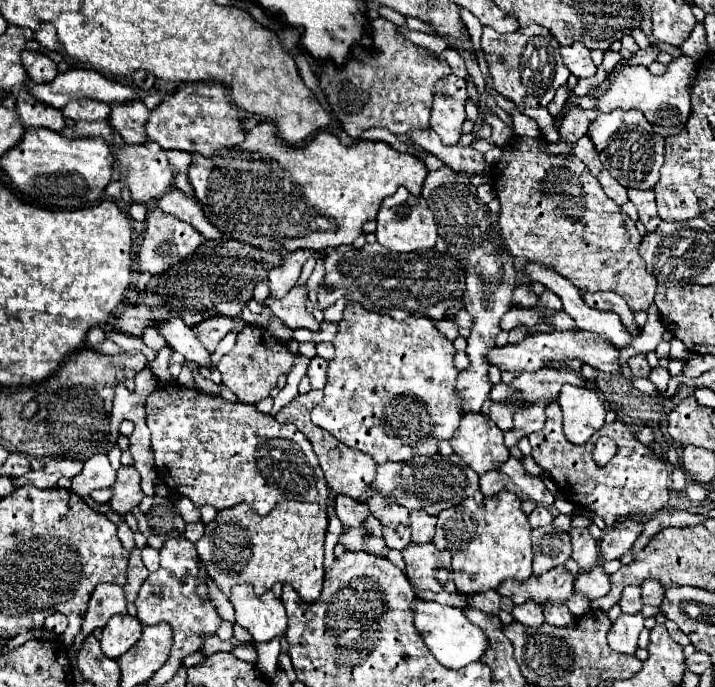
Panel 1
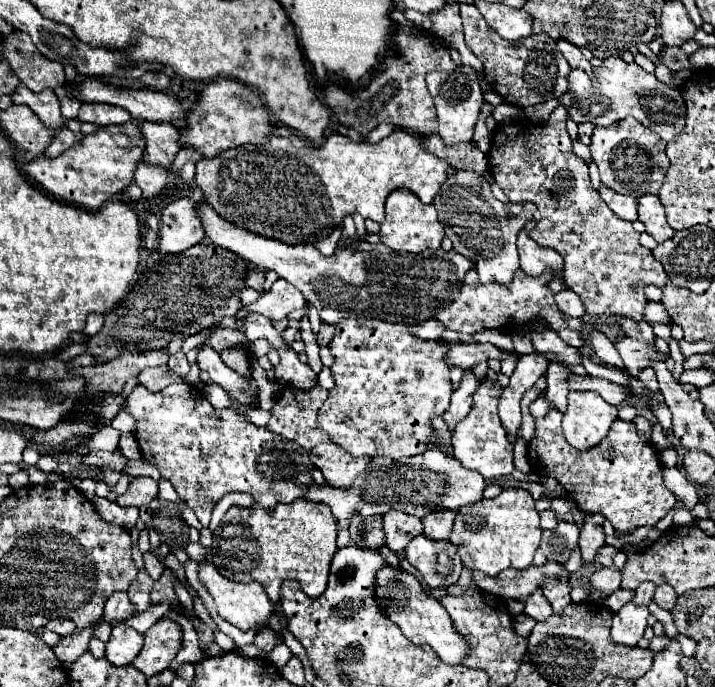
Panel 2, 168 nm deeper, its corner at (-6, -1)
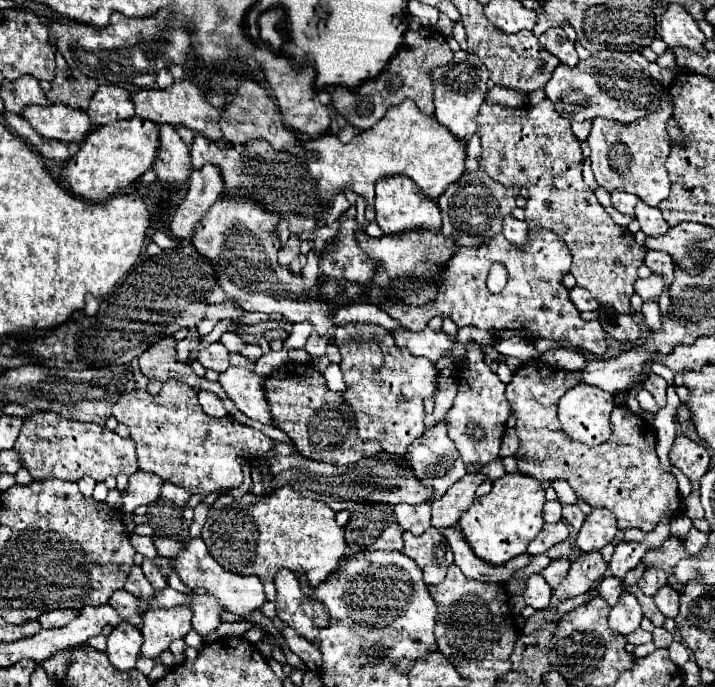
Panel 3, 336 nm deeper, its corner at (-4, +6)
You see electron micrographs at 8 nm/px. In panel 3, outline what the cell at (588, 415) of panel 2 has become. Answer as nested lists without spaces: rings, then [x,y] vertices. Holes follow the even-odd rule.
[[[577,384],[571,390],[567,390],[559,400],[557,412],[559,412],[561,428],[571,440],[577,440],[589,446],[603,444],[605,440],[609,440],[609,414],[613,406],[615,406],[613,394],[601,392],[601,388],[593,388],[589,384]]]

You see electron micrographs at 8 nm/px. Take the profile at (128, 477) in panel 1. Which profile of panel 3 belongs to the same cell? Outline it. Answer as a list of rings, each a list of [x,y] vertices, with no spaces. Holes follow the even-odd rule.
[[[137,470],[129,476],[127,490],[121,492],[121,502],[125,512],[133,512],[141,504],[151,504],[155,498],[159,498],[161,478],[153,472]]]

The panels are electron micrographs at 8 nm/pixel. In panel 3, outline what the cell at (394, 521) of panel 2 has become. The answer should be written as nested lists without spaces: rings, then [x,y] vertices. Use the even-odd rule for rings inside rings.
[[[397,504],[393,508],[397,516],[397,524],[401,530],[411,534],[421,534],[431,526],[431,506],[429,504]]]

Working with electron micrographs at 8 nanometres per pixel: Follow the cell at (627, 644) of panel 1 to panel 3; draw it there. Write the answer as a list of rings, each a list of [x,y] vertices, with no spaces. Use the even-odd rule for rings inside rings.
[[[623,592],[619,602],[611,608],[609,612],[609,628],[613,628],[613,632],[629,636],[631,632],[635,632],[639,628],[643,620],[643,612],[641,612],[641,604],[637,602],[637,598],[629,592]]]

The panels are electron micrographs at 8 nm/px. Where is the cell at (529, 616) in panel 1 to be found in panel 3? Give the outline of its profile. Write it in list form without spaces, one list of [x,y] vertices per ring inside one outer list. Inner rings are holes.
[[[533,574],[533,576],[529,576],[527,588],[525,588],[525,592],[523,592],[523,598],[525,598],[525,602],[527,602],[531,608],[543,610],[543,608],[547,608],[549,602],[551,602],[551,588],[549,588],[549,584],[547,584],[541,576]]]

